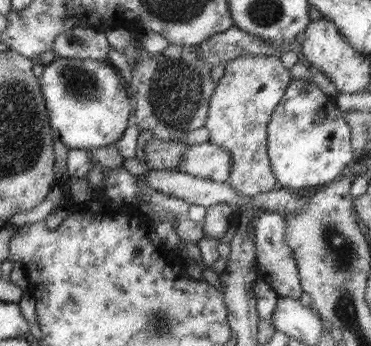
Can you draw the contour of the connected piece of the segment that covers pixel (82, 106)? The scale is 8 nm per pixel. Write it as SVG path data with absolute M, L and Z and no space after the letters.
M53 60L39 76L42 96L55 139L70 149L89 151L115 145L129 122L133 101L129 101L125 79L106 60Z

